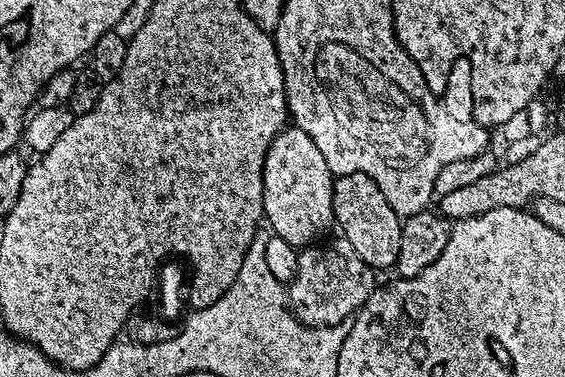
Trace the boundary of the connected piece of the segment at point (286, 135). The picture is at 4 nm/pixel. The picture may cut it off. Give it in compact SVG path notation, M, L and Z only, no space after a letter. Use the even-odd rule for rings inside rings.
M288 125L269 144L263 169L263 212L265 222L274 237L285 240L290 246L302 248L310 246L333 226L333 184L335 178L325 156L317 149L317 144L301 132L297 125Z

